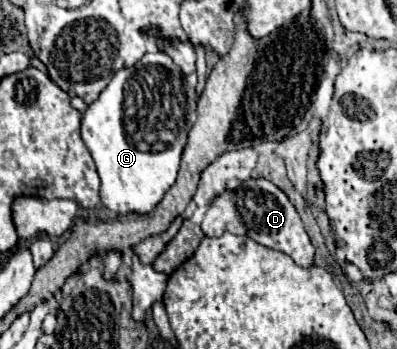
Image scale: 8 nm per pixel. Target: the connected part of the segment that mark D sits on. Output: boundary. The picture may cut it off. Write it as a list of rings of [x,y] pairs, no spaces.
[[[248,178],[246,182],[242,182],[240,188],[224,190],[214,198],[208,212],[204,214],[202,232],[206,236],[218,238],[226,230],[232,234],[250,236],[252,240],[256,240],[266,248],[280,250],[288,254],[302,268],[310,268],[314,264],[314,246],[302,226],[296,208],[278,186],[274,186],[264,178]]]

